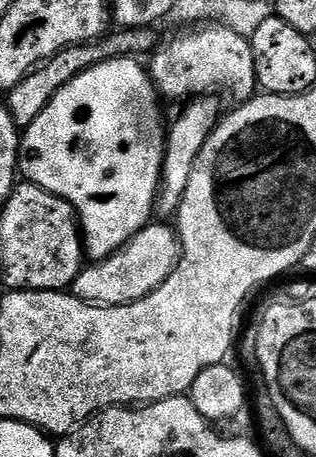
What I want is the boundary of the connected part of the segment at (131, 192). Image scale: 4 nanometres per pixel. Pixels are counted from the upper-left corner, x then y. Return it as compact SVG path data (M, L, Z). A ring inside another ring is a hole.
M120 58L118 60L102 60L87 68L73 82L69 82L61 90L57 90L55 97L37 114L37 118L22 133L19 141L19 170L24 181L36 184L47 192L67 200L75 208L77 219L81 225L81 235L85 241L85 252L92 261L98 262L112 256L118 248L124 248L141 229L152 223L155 210L155 198L159 195L159 176L163 173L163 145L165 143L165 120L159 117L159 104L161 97L151 82L148 69L143 68L138 59Z

